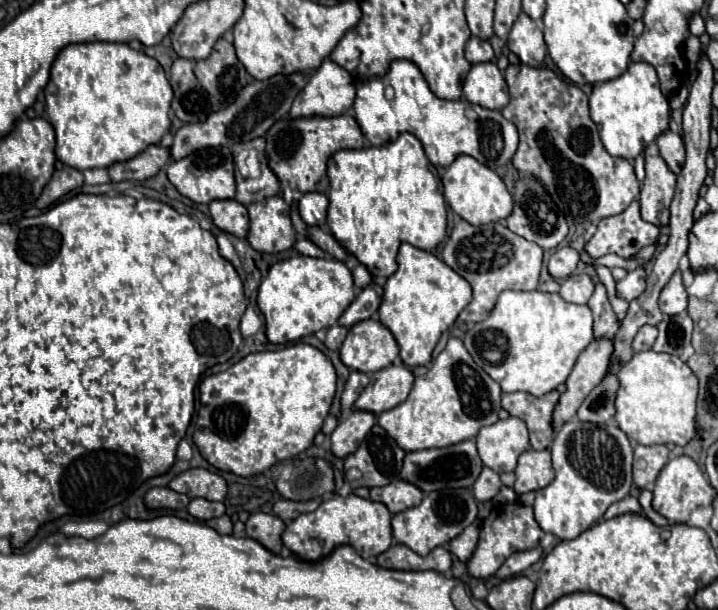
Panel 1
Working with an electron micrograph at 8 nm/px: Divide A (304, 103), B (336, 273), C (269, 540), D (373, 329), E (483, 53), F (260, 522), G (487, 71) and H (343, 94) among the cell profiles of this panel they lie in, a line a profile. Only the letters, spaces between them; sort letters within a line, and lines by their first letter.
A H
B
C F
D
E
G

